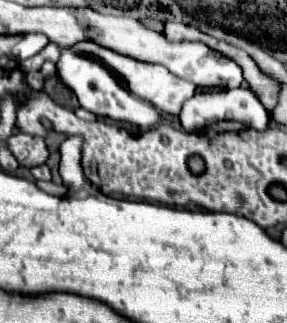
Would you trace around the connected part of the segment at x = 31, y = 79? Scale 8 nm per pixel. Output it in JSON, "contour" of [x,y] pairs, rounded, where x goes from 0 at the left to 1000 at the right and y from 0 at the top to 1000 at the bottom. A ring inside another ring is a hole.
{"contour":[[[125,220],[125,226],[84,226],[84,257],[91,257],[105,276],[146,282],[146,276],[153,276],[153,232],[146,232],[139,220]]]}

